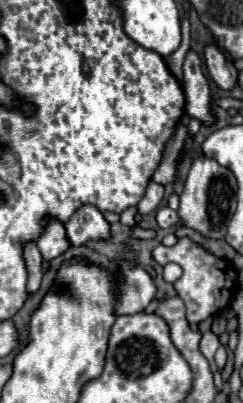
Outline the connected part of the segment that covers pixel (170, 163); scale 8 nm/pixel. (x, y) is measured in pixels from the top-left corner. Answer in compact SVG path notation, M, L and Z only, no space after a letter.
M176 125L172 139L166 143L166 149L164 149L162 161L158 165L158 171L152 177L156 183L166 185L166 183L170 183L174 179L174 175L176 175L176 163L178 163L178 151L182 149L184 139L186 139L186 127L184 125Z

